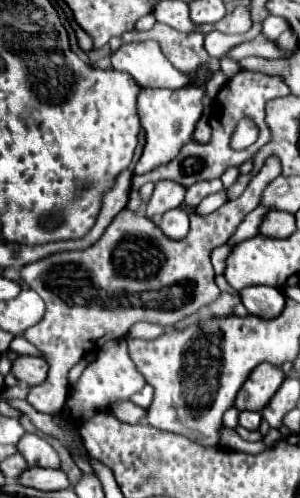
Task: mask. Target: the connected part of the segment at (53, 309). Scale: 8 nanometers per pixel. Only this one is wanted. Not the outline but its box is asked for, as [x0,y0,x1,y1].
[20,156,280,414]

